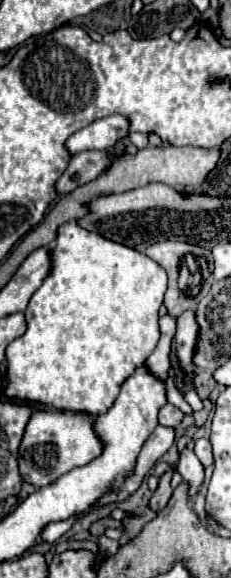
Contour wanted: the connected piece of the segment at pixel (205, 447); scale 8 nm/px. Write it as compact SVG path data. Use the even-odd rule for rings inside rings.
M196 439L194 453L198 455L198 459L202 461L204 467L210 467L210 465L214 463L214 455L212 455L212 443L210 443L210 439Z

